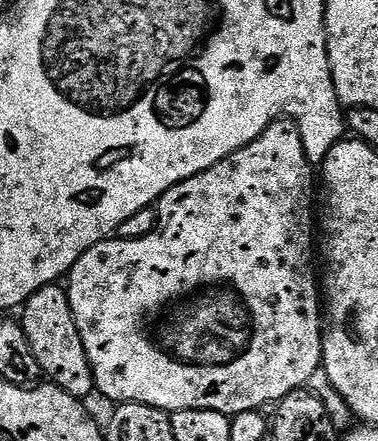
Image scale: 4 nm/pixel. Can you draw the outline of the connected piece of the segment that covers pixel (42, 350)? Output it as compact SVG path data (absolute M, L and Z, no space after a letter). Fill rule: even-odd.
M57 283L45 285L38 293L29 297L23 306L23 312L25 317L22 316L20 322L42 374L57 388L67 391L67 395L85 399L89 392L92 394L95 389L93 368L87 359L81 332L69 306L68 292Z

